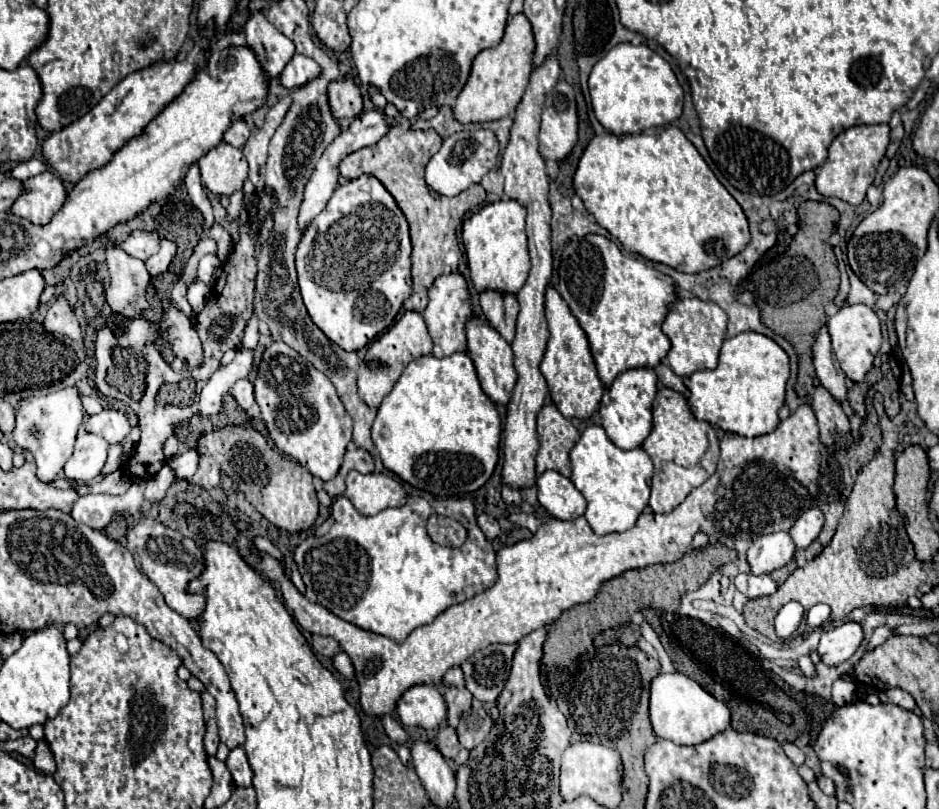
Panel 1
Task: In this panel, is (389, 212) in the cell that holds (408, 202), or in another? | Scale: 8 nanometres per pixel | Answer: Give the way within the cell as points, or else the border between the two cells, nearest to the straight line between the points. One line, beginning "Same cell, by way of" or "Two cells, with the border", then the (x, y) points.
Two cells, with the border (349, 181), (358, 179), (364, 174), (373, 175), (373, 177), (381, 181), (385, 189), (393, 196), (399, 209), (403, 212), (410, 229), (412, 262)

